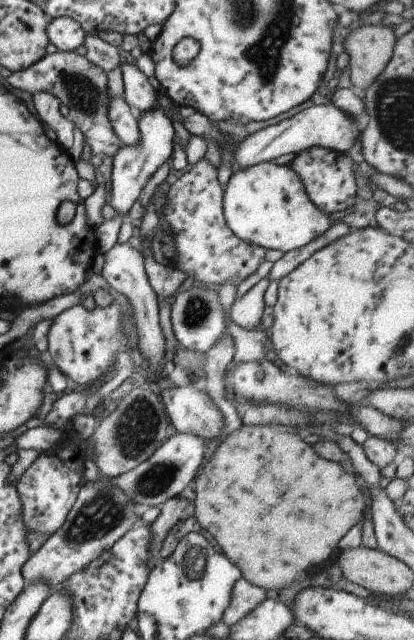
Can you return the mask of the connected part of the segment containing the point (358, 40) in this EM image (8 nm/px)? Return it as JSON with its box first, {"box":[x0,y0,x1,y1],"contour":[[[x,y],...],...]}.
{"box":[342,24,394,90],"contour":[[[368,24],[345,33],[342,39],[350,56],[350,82],[355,88],[366,90],[381,76],[393,56],[394,29],[384,24]]]}

